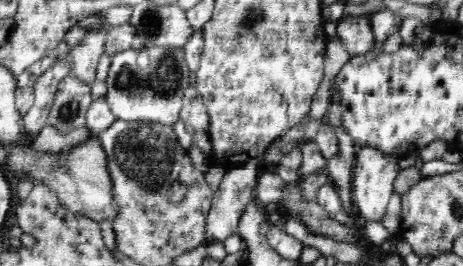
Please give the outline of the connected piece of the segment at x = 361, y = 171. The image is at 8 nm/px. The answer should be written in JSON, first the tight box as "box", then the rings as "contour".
{"box":[352,149,400,221],"contour":[[[359,149],[352,173],[353,203],[359,221],[383,221],[389,199],[393,194],[394,179],[400,172],[398,157],[381,154],[378,150]]]}

